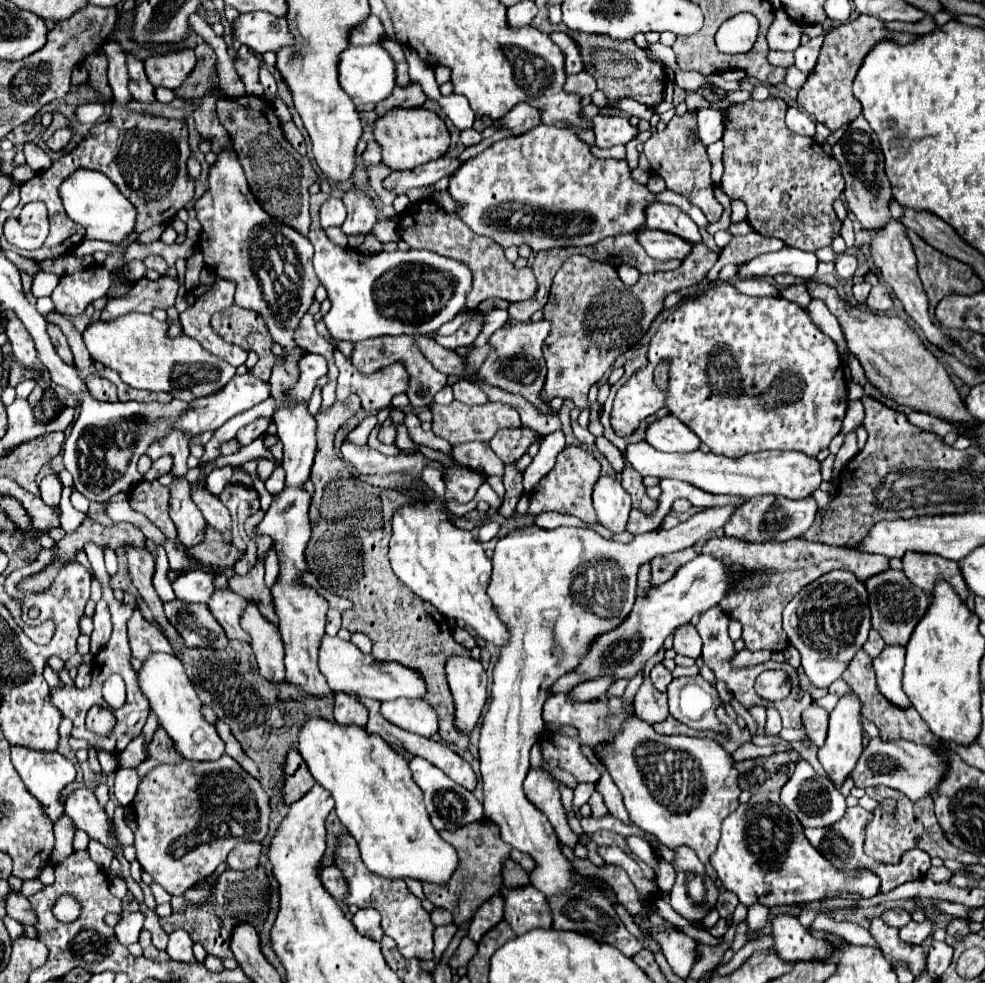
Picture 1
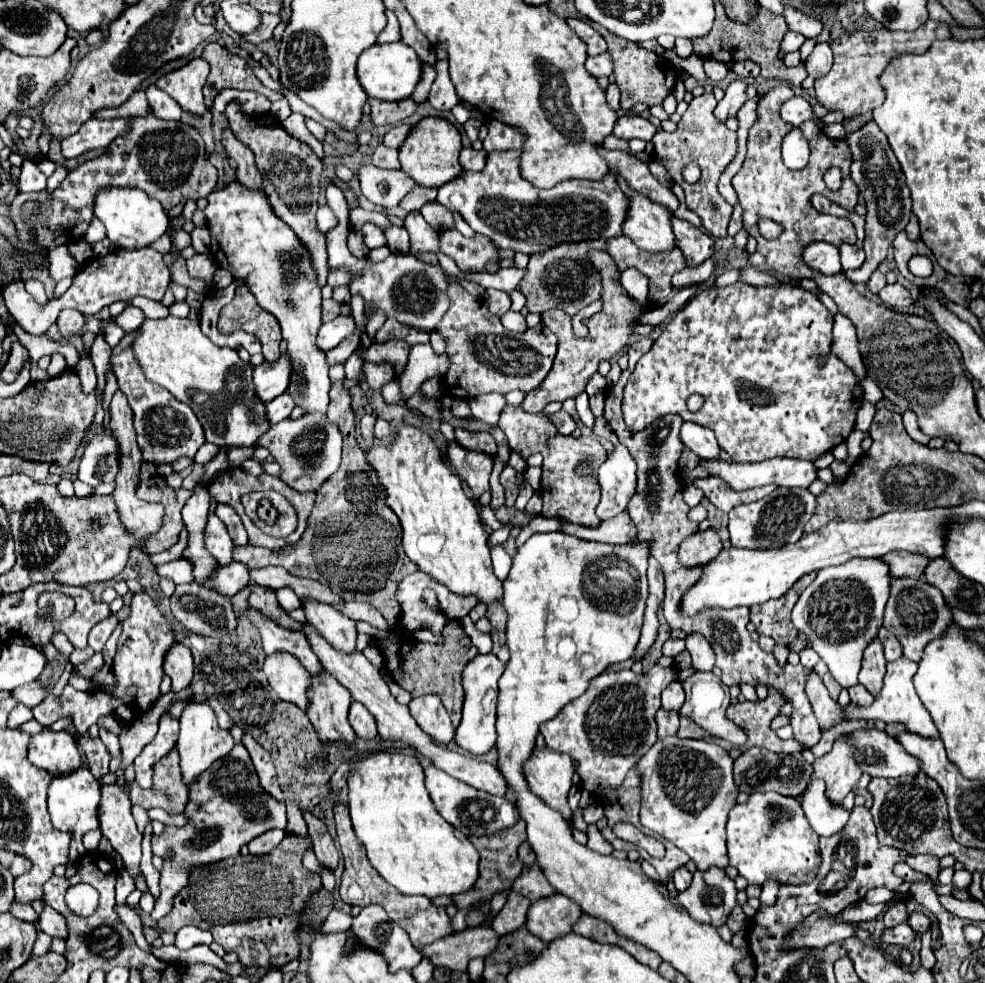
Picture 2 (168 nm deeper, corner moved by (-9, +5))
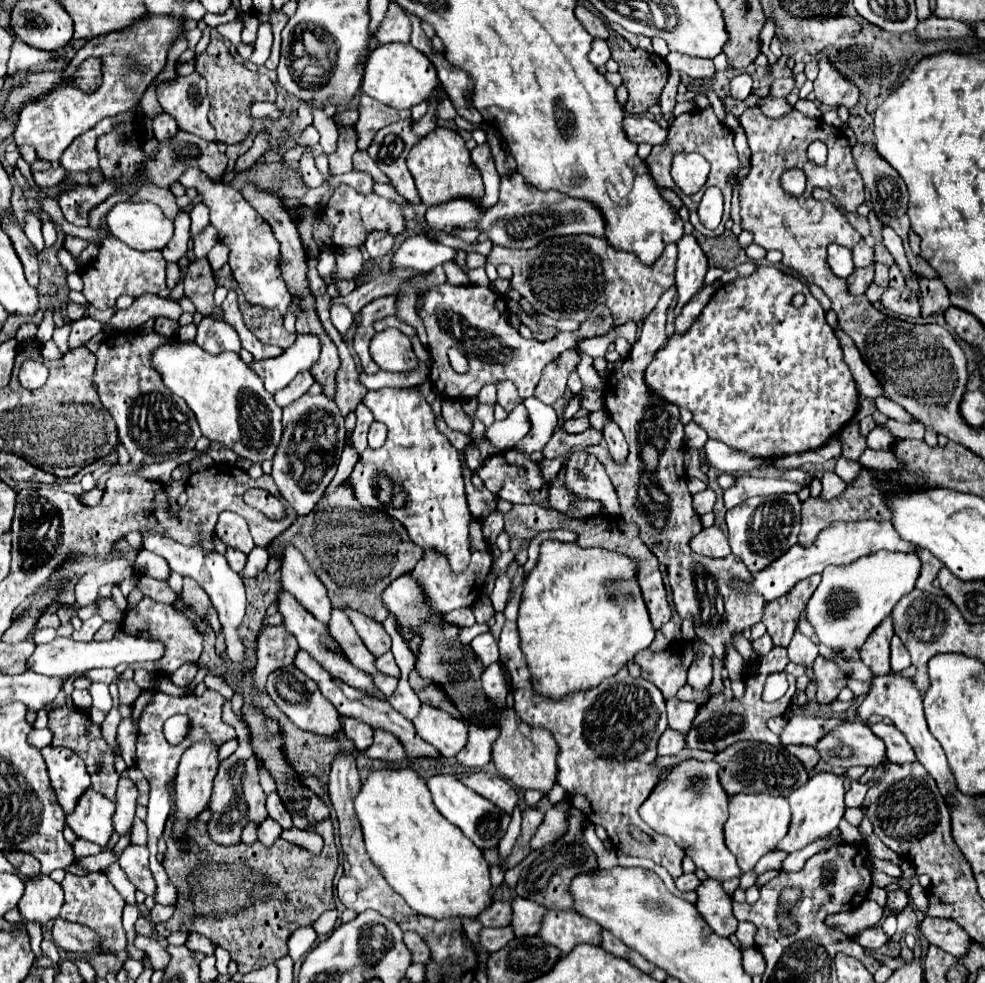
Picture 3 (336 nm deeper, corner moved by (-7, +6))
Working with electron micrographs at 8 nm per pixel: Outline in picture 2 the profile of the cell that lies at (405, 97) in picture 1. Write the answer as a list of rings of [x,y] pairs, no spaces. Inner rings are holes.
[[[369,99],[369,105],[371,105],[371,123],[373,125],[397,125],[403,119],[411,117],[417,109],[417,105],[411,99],[403,99],[403,101]]]

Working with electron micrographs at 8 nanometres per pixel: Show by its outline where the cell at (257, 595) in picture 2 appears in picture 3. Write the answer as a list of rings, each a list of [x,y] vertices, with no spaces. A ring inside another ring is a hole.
[[[265,626],[257,638],[257,666],[255,682],[259,688],[265,688],[269,672],[293,664],[293,658],[299,650],[297,638],[285,630],[285,626]]]

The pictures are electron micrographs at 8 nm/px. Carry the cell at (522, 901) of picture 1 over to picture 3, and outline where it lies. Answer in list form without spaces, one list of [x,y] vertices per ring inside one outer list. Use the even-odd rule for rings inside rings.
[[[549,910],[537,936],[567,954],[575,944],[597,944],[599,932],[601,926],[575,910]]]

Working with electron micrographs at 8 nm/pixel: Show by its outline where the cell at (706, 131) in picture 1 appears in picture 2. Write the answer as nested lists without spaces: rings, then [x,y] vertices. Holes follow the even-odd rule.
[[[733,81],[729,83],[729,87],[725,89],[725,97],[719,101],[717,109],[715,109],[715,115],[725,121],[729,115],[735,115],[743,103],[747,101],[747,81]]]

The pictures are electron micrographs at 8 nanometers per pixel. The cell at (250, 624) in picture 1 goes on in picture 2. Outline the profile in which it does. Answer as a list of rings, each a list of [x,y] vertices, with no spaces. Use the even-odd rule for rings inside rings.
[[[275,653],[265,659],[263,671],[267,675],[269,685],[281,697],[281,701],[293,703],[299,709],[307,711],[307,693],[311,689],[311,677],[299,661],[289,653]]]

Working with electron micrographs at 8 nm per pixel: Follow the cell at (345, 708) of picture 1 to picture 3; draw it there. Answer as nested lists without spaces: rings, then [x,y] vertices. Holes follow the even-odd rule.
[[[343,718],[343,730],[347,736],[351,736],[351,740],[357,744],[357,750],[365,750],[373,744],[373,728],[369,728],[369,724],[357,720],[357,718]]]

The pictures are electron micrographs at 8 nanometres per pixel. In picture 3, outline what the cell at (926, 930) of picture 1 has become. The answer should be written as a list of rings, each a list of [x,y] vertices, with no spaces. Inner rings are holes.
[[[873,926],[873,928],[867,928],[867,930],[863,930],[863,932],[859,932],[857,936],[855,936],[855,940],[863,946],[863,948],[881,948],[881,946],[885,946],[887,944],[887,934],[885,934],[885,930],[881,928],[881,926]]]

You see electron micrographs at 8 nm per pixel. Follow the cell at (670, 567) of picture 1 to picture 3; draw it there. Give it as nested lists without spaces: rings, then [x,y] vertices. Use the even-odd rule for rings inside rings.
[[[717,526],[703,528],[697,536],[691,538],[689,546],[691,546],[691,550],[695,554],[709,556],[709,558],[723,558],[723,556],[729,556],[731,554],[729,542],[727,542],[725,534]]]

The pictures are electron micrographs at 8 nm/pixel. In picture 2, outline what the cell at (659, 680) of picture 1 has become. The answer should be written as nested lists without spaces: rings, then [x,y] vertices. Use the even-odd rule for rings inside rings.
[[[671,681],[671,685],[663,691],[663,709],[679,711],[683,707],[683,701],[685,701],[683,685],[679,681]]]

